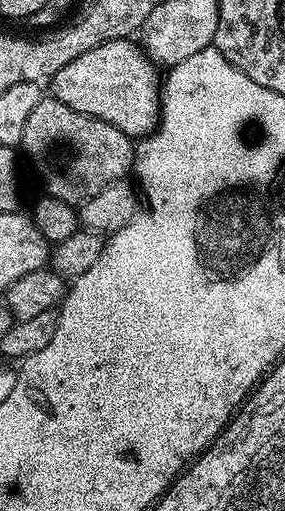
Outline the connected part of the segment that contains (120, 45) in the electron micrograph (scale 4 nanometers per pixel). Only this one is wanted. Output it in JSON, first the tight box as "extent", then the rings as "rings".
{"extent":[49,39,161,137],"rings":[[[118,39],[97,45],[89,53],[69,61],[49,80],[50,94],[69,109],[111,123],[132,137],[146,137],[159,125],[161,71],[146,51],[131,39]]]}

